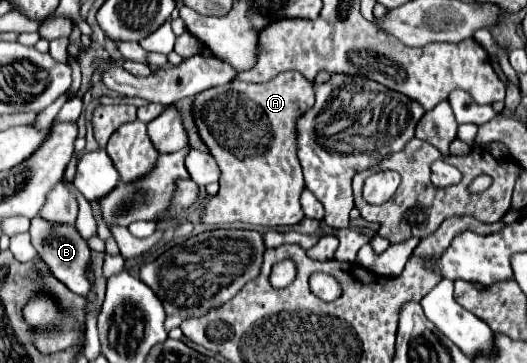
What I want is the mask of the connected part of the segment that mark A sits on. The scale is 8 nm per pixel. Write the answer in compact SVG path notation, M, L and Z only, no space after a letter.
M297 71L279 73L261 85L235 79L195 95L193 119L197 133L221 169L221 189L205 203L199 223L243 221L263 227L285 227L303 219L299 195L305 183L295 155L295 121L311 101L313 83L307 83Z

